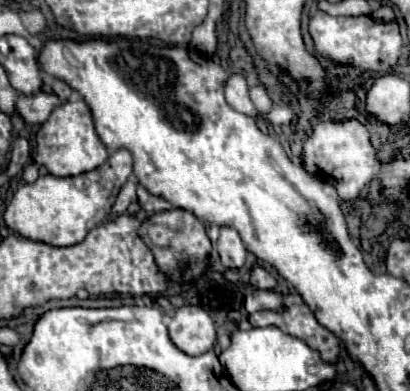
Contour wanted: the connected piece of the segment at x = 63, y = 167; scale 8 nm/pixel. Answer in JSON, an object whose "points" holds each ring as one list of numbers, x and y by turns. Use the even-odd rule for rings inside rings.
{"points":[[81,98,67,100,61,106,57,106,53,110,53,114,49,116,49,120,39,128,35,140,37,140,37,146,35,146,37,162,41,166,45,166,49,170,49,174,53,174,53,176,77,176,77,174,95,170,109,158,107,148,95,134,95,126,93,126,89,108,87,108,85,100,81,100]]}

